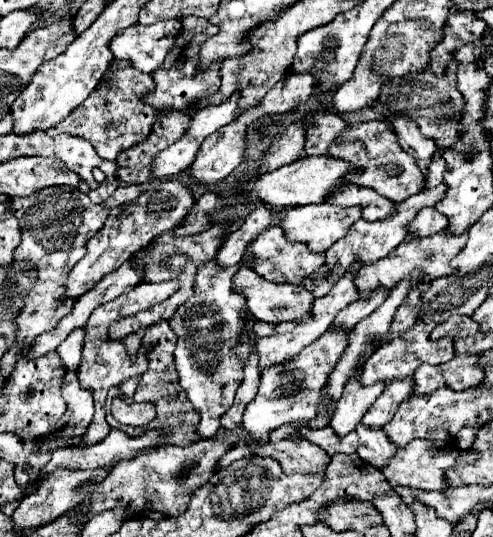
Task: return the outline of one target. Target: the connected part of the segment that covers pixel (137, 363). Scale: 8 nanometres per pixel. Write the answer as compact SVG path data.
M166 280L166 282L138 282L136 286L132 286L128 292L120 294L116 300L102 304L100 308L96 308L90 318L88 324L84 326L86 330L86 344L82 350L82 362L78 366L78 380L80 386L90 390L94 394L94 404L96 404L96 412L94 418L86 430L86 444L96 444L100 440L104 440L104 436L110 432L110 426L106 422L106 414L104 414L104 402L106 402L106 394L110 386L121 384L124 380L128 380L130 376L142 376L148 368L148 354L152 350L150 344L140 344L140 350L136 352L136 358L132 358L124 346L122 340L112 340L108 334L108 328L112 322L118 322L126 316L134 316L140 310L148 310L160 302L164 302L166 298L170 298L178 288L178 280Z

